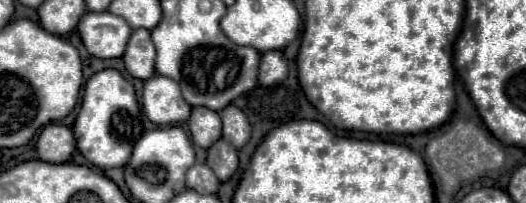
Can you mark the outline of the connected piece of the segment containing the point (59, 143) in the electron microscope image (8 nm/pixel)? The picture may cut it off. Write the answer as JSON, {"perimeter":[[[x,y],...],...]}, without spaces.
{"perimeter":[[[56,123],[46,125],[36,143],[38,157],[48,163],[70,161],[74,149],[76,149],[76,141],[74,141],[72,129],[64,125],[56,125]]]}

